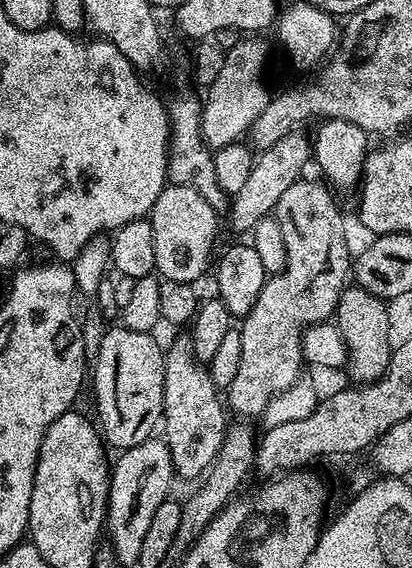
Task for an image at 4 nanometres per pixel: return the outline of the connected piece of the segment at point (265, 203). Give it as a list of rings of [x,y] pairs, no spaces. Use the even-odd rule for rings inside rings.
[[[293,132],[282,136],[278,144],[270,148],[259,151],[255,155],[250,172],[250,180],[234,195],[230,202],[230,215],[232,214],[232,226],[236,230],[252,230],[256,222],[260,222],[264,217],[271,215],[275,211],[278,200],[301,177],[300,169],[307,162],[310,162],[310,138],[309,135]]]

